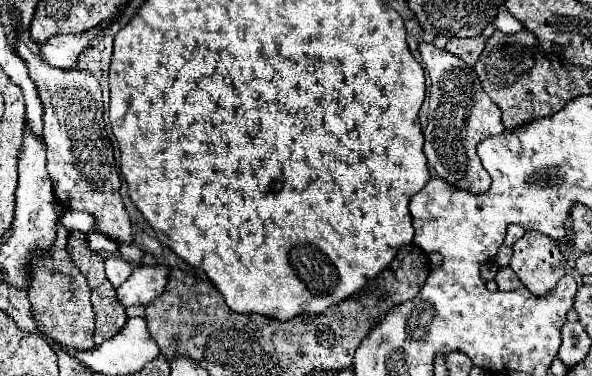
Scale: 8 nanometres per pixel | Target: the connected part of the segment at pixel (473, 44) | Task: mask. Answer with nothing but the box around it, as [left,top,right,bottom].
[445,36,485,66]

